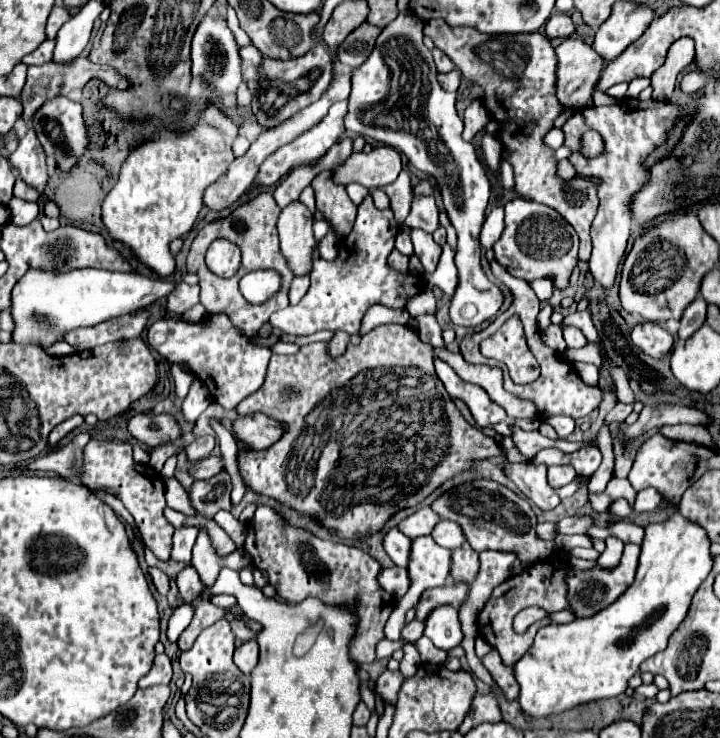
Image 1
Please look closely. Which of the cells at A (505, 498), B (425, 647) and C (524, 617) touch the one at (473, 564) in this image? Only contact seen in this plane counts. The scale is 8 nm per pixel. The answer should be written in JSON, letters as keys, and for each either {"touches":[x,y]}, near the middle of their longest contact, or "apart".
{"A":{"touches":[472,548]},"B":"apart","C":"apart"}

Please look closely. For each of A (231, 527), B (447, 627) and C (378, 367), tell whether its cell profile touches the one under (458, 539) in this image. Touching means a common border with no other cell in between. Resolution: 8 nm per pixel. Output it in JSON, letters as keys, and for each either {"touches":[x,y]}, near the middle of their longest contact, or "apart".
{"A":"apart","B":"apart","C":"apart"}

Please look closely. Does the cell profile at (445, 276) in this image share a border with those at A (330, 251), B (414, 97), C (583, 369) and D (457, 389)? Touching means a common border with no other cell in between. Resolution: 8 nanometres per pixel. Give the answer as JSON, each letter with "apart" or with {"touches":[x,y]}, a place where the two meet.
{"A":"apart","B":{"touches":[456,273]},"C":"apart","D":"apart"}

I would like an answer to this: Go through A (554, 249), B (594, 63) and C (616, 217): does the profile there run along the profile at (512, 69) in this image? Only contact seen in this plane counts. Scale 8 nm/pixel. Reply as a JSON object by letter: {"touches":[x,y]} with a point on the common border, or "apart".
{"A":{"touches":[559,214]},"B":{"touches":[555,78]},"C":{"touches":[596,214]}}

